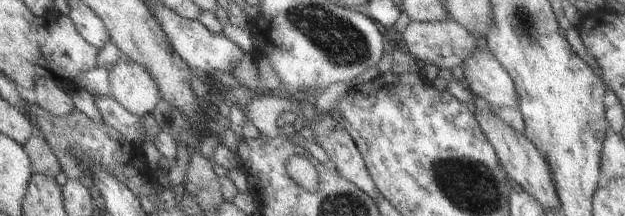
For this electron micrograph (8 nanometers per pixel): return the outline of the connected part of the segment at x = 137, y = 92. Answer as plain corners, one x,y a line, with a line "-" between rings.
119,60
109,70
110,96
126,111
144,117
152,113
160,101
158,85
146,67
136,61

